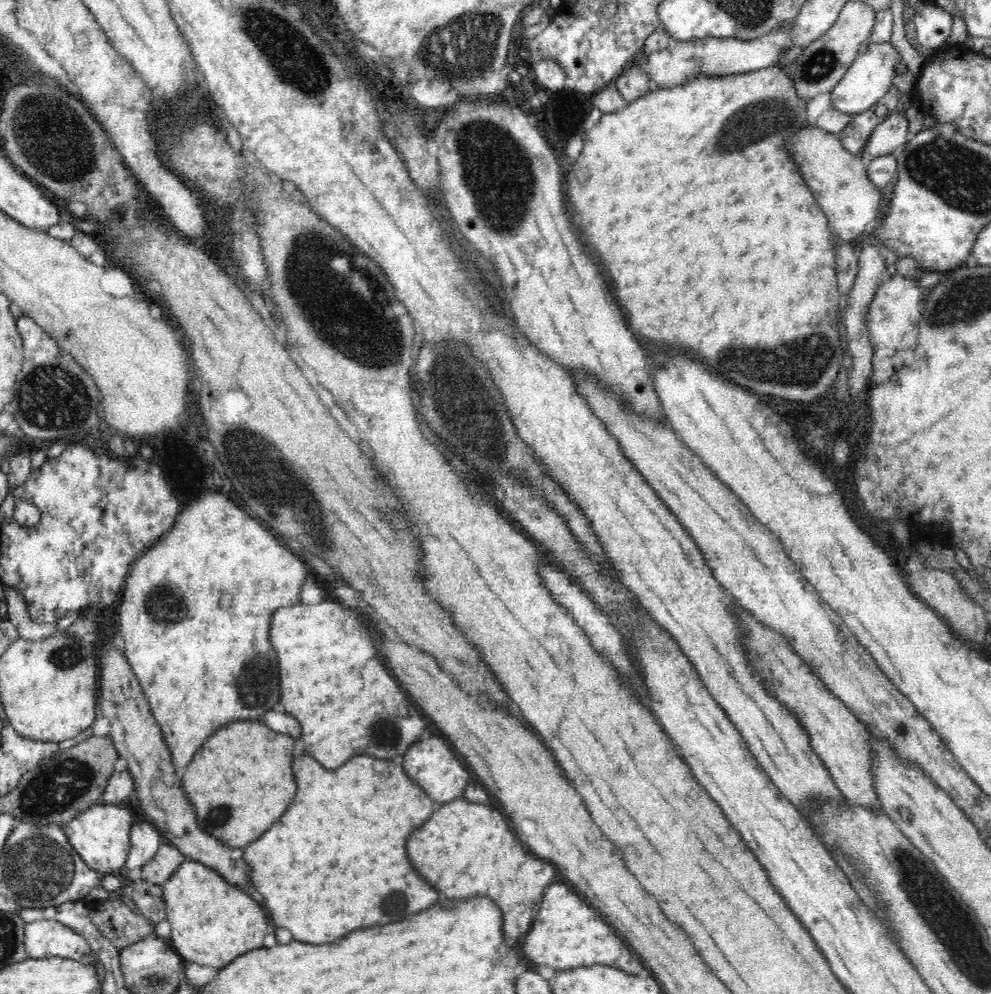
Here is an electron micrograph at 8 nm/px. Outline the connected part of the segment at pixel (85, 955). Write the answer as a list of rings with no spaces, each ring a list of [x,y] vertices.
[[[56,919],[27,923],[24,945],[30,959],[72,958],[87,965],[98,961],[92,945],[72,927]]]

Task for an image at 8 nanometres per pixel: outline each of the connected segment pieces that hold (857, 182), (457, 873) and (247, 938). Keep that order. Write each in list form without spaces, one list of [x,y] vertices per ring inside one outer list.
[[[809,126],[792,140],[792,152],[800,162],[808,186],[826,213],[833,232],[841,242],[850,244],[877,223],[888,192],[874,185],[867,173],[867,161],[848,152],[835,135]]]
[[[452,800],[410,834],[408,854],[416,868],[446,896],[490,896],[504,910],[506,938],[519,943],[532,928],[534,908],[542,900],[556,870],[551,863],[528,854],[518,840],[500,810],[468,800]]]
[[[160,845],[158,852],[140,871],[140,878],[162,885],[167,918],[171,926],[169,943],[185,961],[200,966],[223,968],[236,958],[263,947],[266,918],[256,902],[234,886],[230,892],[227,880],[214,869],[198,861],[186,862],[176,845]]]

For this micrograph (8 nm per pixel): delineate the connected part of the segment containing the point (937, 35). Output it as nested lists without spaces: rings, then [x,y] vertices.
[[[924,1],[916,9],[913,22],[922,48],[930,48],[935,53],[945,47],[953,25],[952,15],[948,11]]]

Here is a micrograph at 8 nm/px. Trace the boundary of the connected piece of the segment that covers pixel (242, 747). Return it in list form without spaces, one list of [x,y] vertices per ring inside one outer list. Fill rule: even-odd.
[[[240,720],[232,722],[220,730],[216,730],[204,744],[204,754],[196,754],[194,762],[186,768],[184,774],[184,788],[192,802],[198,808],[198,818],[204,824],[204,830],[210,834],[216,834],[218,838],[224,838],[232,845],[232,848],[242,848],[260,834],[264,834],[274,822],[278,822],[288,806],[294,802],[296,796],[296,778],[294,778],[294,740],[286,734],[270,730],[264,722],[252,722],[252,720]],[[226,772],[240,772],[238,776],[232,776],[232,780],[226,778]]]

